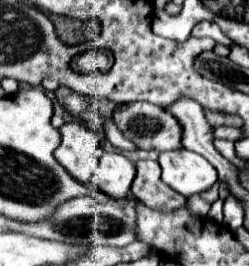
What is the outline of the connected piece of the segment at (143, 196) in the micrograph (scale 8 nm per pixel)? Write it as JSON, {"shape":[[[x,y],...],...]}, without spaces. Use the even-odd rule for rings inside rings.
{"shape":[[[139,160],[137,162],[137,174],[131,186],[131,192],[149,208],[155,208],[159,212],[179,210],[185,206],[185,196],[169,188],[161,180],[161,168],[155,160]]]}

